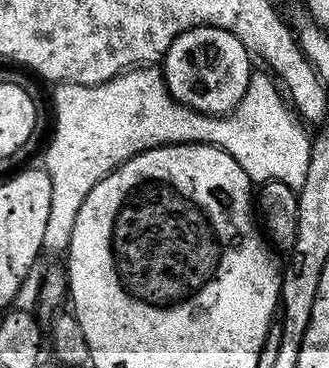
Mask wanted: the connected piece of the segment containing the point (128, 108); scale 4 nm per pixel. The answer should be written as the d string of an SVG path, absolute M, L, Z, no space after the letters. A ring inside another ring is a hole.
M134 68L110 82L102 83L101 86L58 85L54 89L57 91L53 94L53 106L57 109L57 127L53 130L53 139L49 142L49 151L46 152L43 162L43 168L49 174L53 189L51 220L47 224L45 250L68 251L75 220L79 220L79 212L87 196L91 196L91 192L108 174L115 173L120 166L138 158L140 154L158 150L161 146L220 146L223 142L241 142L241 146L249 146L249 150L253 150L253 158L257 158L257 150L261 150L261 178L268 178L270 182L282 182L298 192L304 191L308 176L305 172L305 162L311 164L313 150L301 150L301 142L305 142L309 134L285 107L285 102L277 91L278 83L268 73L265 74L254 73L250 77L249 91L228 116L206 116L178 102L165 85L164 73L157 68ZM285 142L297 142L297 146L293 145L293 154L285 154L285 158L289 158L289 170L281 170L281 162L277 162L277 170L273 170L273 158L277 158L277 154L285 150Z

